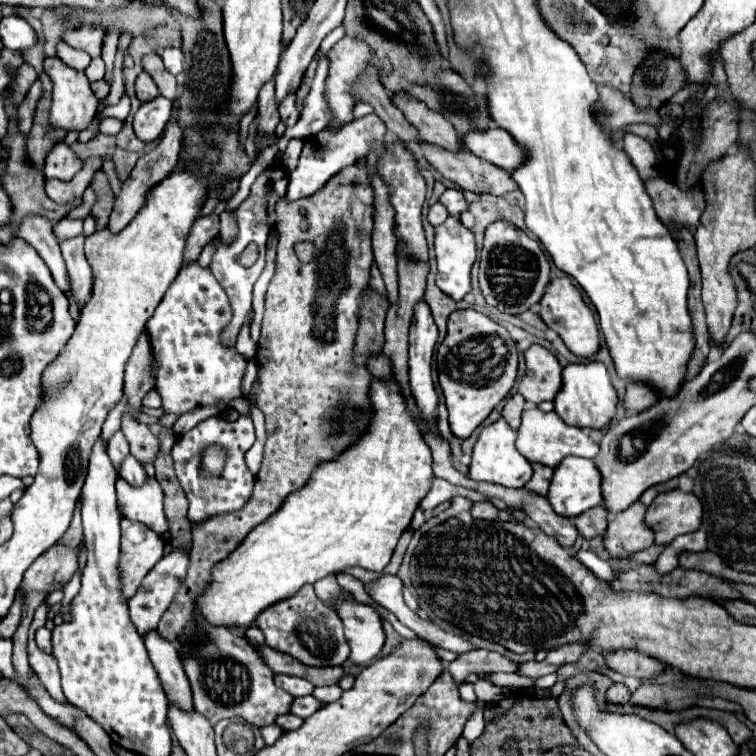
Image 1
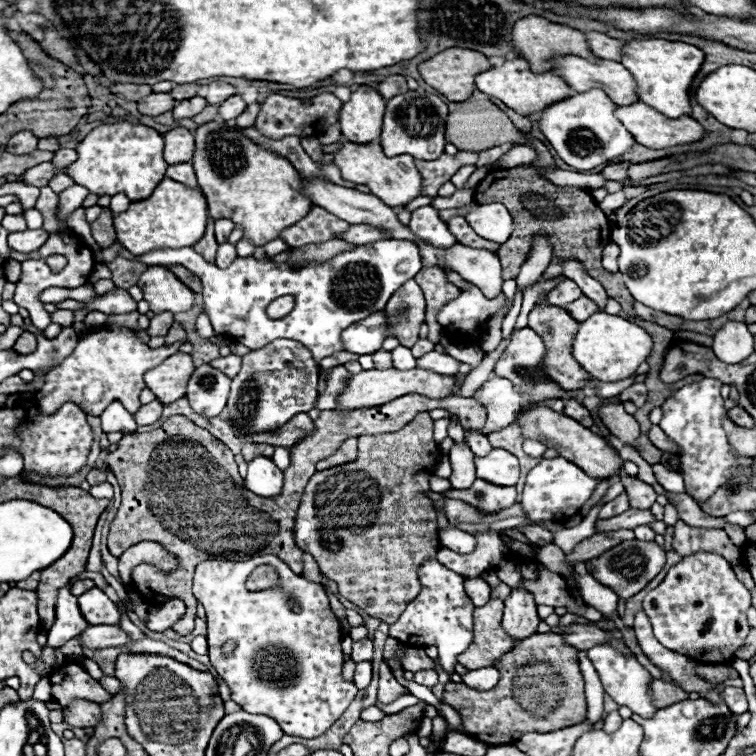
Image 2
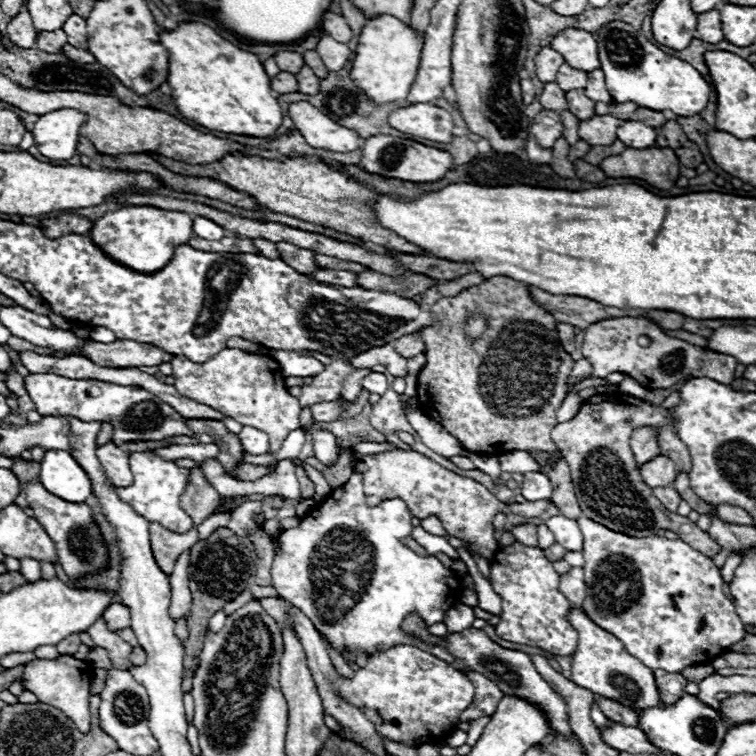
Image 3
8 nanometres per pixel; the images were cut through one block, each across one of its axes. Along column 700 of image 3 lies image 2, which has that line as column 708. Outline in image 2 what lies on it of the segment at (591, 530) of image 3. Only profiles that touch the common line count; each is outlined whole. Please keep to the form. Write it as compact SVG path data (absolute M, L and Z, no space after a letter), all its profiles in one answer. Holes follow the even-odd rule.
M710 552L682 558L668 570L662 584L644 598L644 612L660 644L672 652L708 664L726 664L734 658L750 630L746 620L748 608L750 592L738 582L732 566L720 554Z

